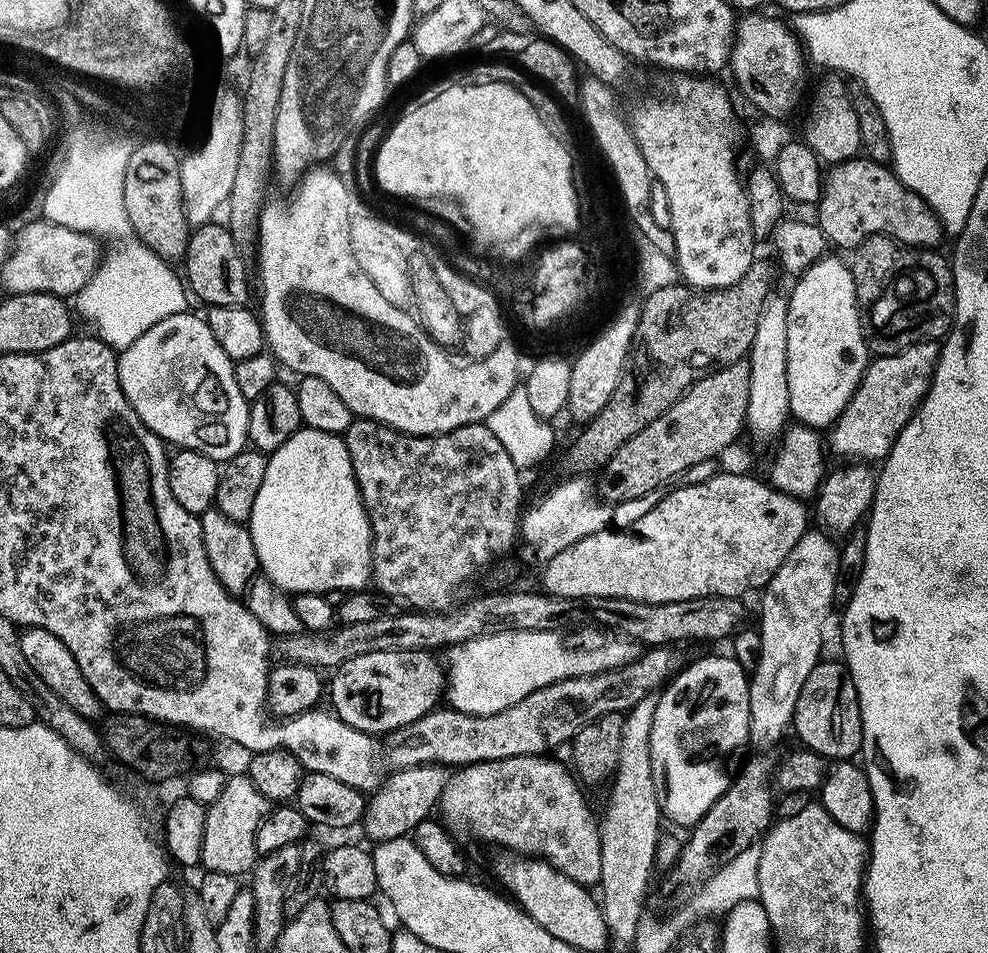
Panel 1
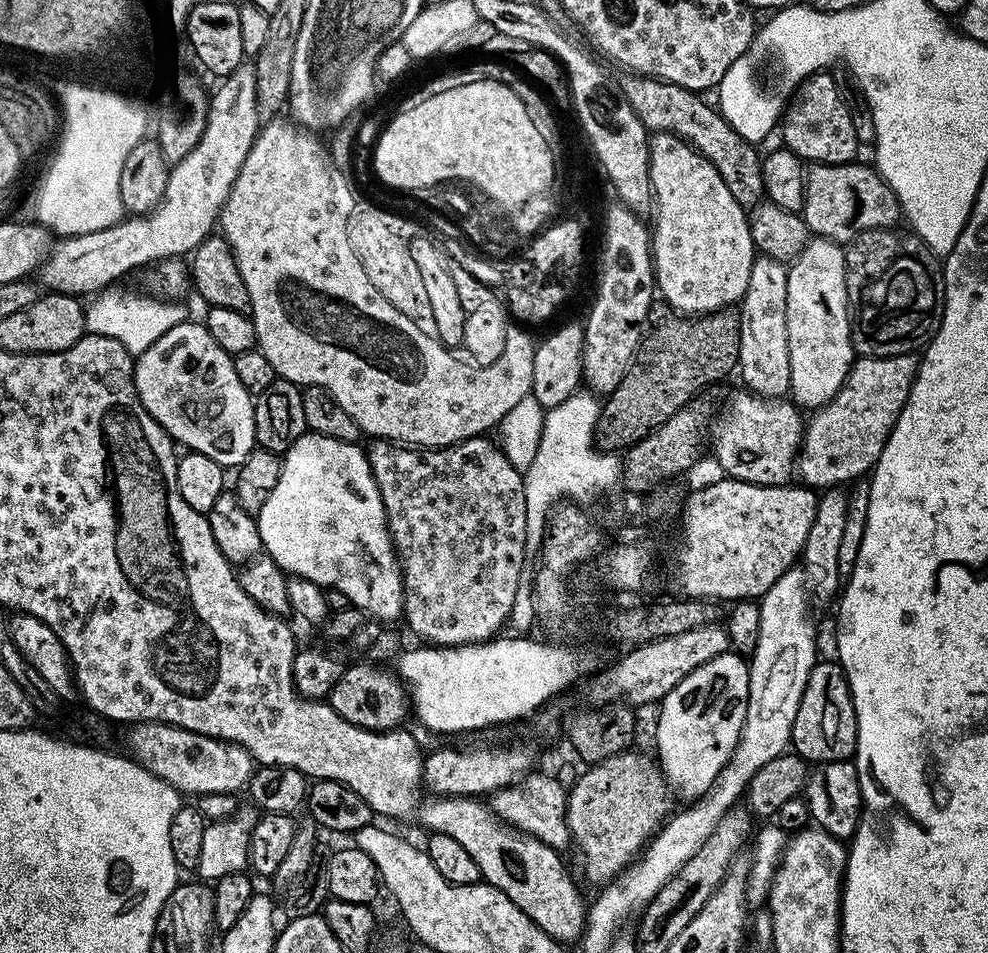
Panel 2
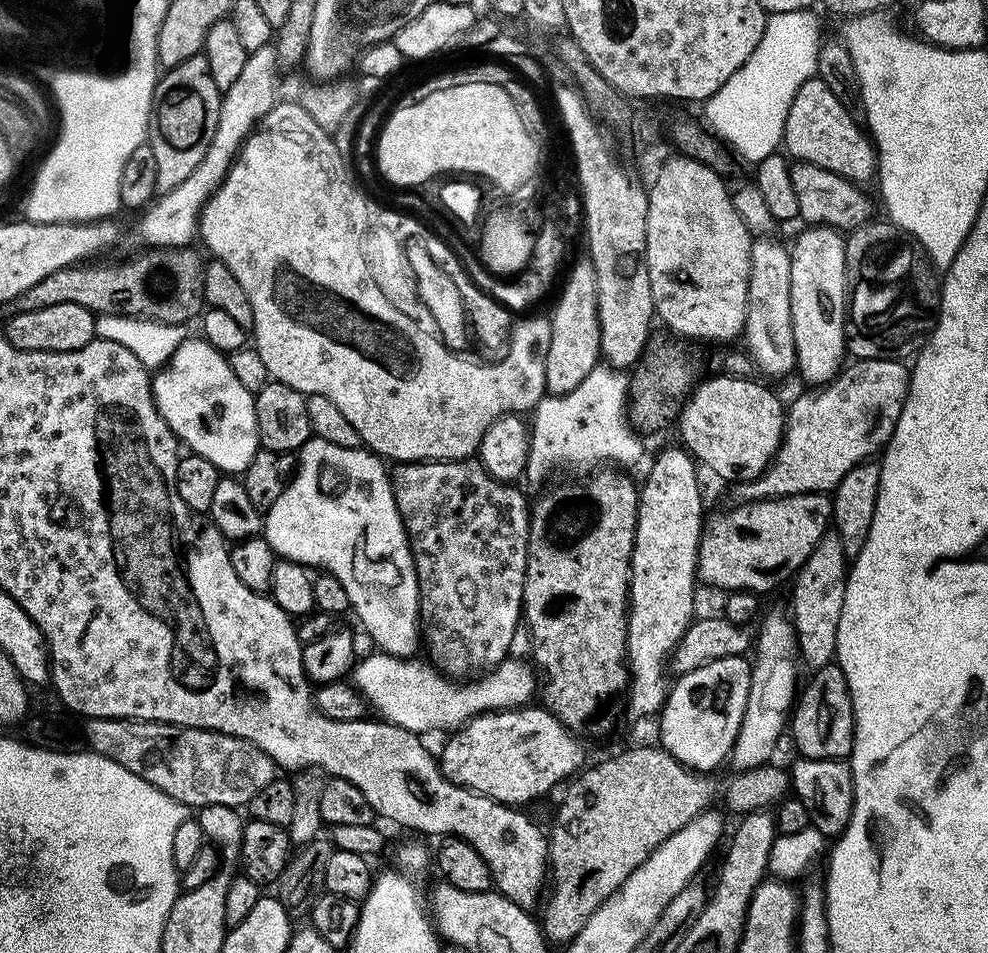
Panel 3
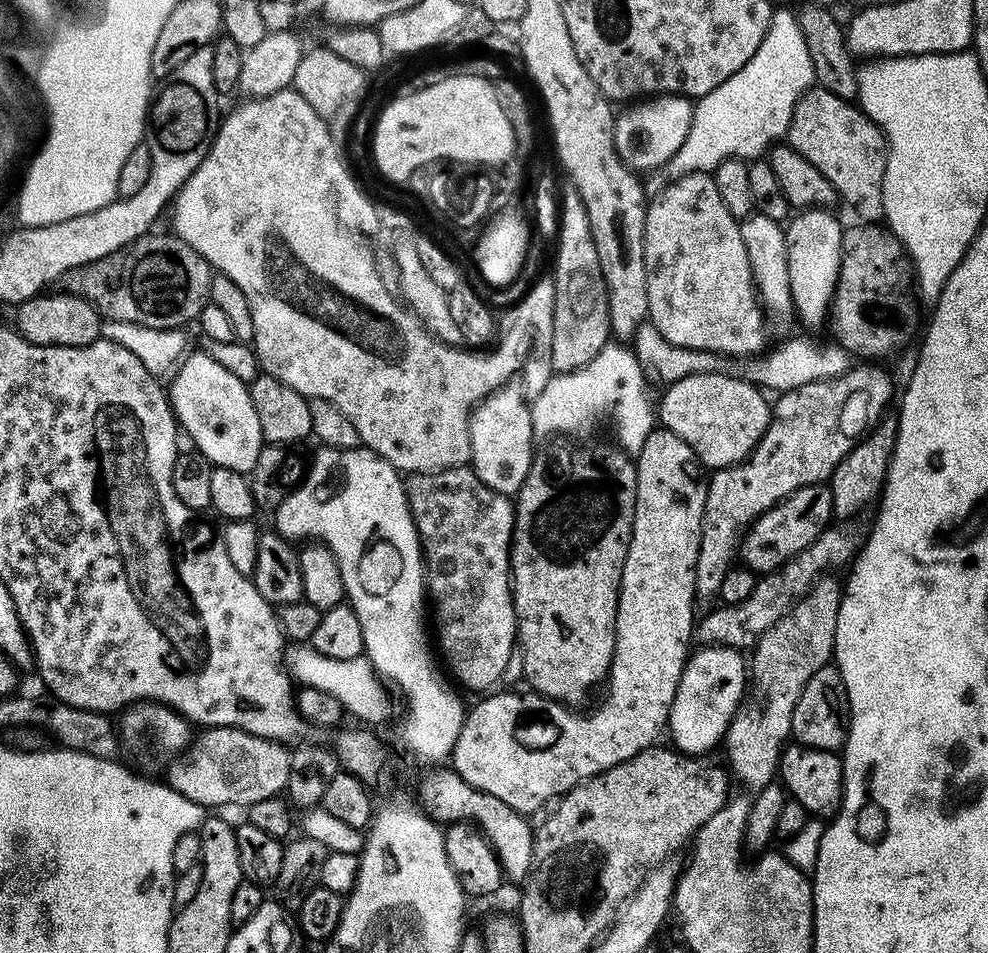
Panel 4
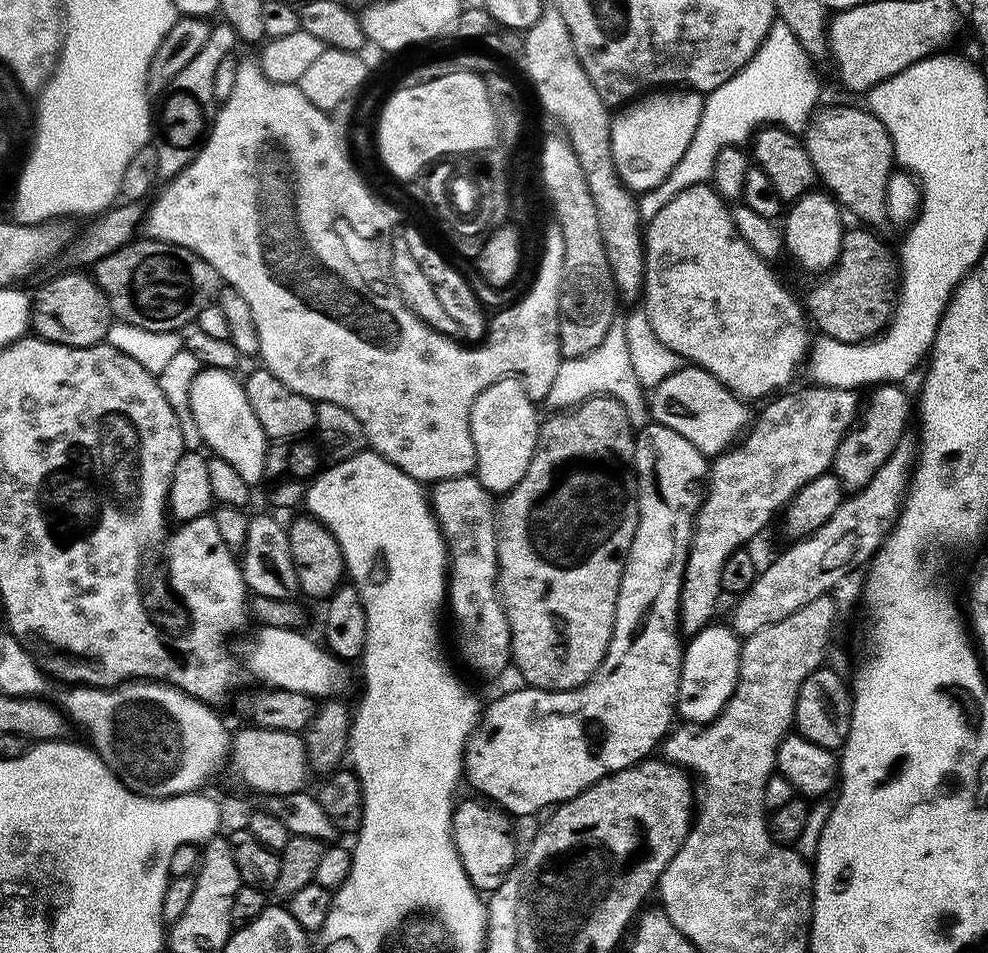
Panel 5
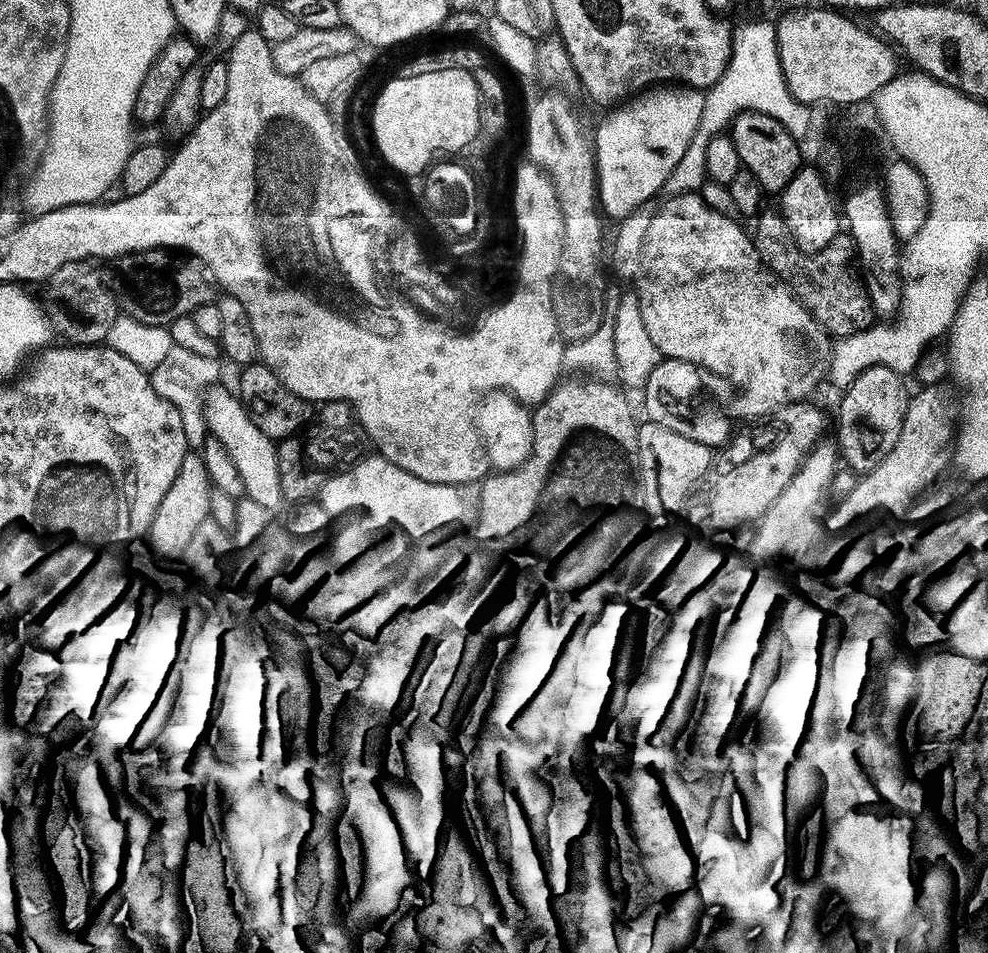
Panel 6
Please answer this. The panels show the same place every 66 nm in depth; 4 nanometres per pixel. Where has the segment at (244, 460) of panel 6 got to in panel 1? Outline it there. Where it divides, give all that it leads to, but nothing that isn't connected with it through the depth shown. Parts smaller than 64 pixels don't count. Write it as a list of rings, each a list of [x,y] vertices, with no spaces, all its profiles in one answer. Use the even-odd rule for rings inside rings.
[[[189,310],[179,312],[170,318],[166,318],[162,322],[158,322],[154,326],[150,326],[150,330],[146,330],[146,334],[142,334],[142,338],[138,338],[138,342],[134,342],[129,348],[123,349],[118,356],[118,378],[120,379],[120,388],[126,394],[126,398],[130,402],[130,406],[138,414],[138,418],[146,427],[153,431],[159,432],[161,437],[167,441],[169,445],[175,446],[177,449],[189,448],[195,452],[201,452],[210,457],[211,460],[217,462],[226,462],[230,458],[234,458],[239,452],[245,451],[248,444],[248,405],[249,401],[242,398],[242,394],[238,390],[238,382],[234,382],[234,362],[226,354],[226,350],[222,350],[222,346],[218,346],[218,338],[214,338],[214,334],[210,334],[210,326],[207,319],[203,315],[195,316],[195,311]]]

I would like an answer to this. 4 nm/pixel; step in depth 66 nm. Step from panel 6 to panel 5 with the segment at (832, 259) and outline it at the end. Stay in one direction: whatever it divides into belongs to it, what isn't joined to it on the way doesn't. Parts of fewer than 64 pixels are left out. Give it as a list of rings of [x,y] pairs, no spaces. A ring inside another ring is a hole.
[[[864,226],[849,227],[842,238],[840,257],[827,273],[821,284],[816,284],[808,292],[806,312],[814,323],[820,327],[819,331],[825,336],[834,338],[843,344],[863,344],[865,340],[873,339],[888,327],[893,315],[894,305],[898,299],[898,260],[883,244],[881,237],[875,231]]]

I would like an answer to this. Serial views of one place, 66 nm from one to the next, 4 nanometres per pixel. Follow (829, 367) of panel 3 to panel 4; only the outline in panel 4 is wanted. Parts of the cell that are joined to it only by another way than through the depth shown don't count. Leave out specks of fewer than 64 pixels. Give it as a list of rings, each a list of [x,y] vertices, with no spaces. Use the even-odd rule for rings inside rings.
[[[823,208],[797,211],[787,221],[784,233],[790,262],[790,294],[799,323],[804,323],[808,328],[820,328],[823,324],[825,327],[840,277],[844,228],[832,214]]]

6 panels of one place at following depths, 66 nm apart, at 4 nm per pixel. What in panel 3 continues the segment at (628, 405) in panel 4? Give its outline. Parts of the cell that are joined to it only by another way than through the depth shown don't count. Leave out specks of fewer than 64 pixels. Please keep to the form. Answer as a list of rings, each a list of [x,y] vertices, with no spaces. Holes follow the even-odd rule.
[[[599,364],[578,384],[578,386],[574,388],[574,390],[568,391],[566,395],[545,395],[545,397],[536,405],[532,414],[534,415],[534,420],[533,422],[530,422],[529,449],[524,473],[525,479],[528,478],[532,482],[538,482],[549,472],[549,470],[554,468],[560,466],[586,466],[588,464],[594,464],[598,460],[612,460],[614,462],[619,462],[617,465],[622,468],[631,468],[630,466],[636,465],[644,454],[644,446],[641,442],[643,439],[635,432],[635,429],[632,428],[631,424],[628,423],[626,417],[629,379],[629,375],[625,371],[614,369],[608,364]]]

